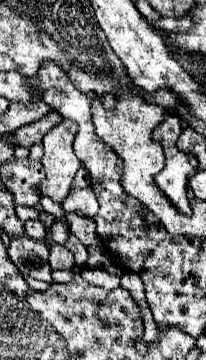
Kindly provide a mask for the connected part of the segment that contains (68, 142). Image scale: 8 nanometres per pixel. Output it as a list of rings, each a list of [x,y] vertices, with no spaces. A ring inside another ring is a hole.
[[[61,120],[43,138],[45,154],[41,164],[47,176],[39,184],[39,190],[43,196],[51,198],[57,204],[61,204],[67,198],[71,182],[77,170],[81,168],[81,162],[73,152],[75,134],[77,134],[77,124],[69,120]]]

